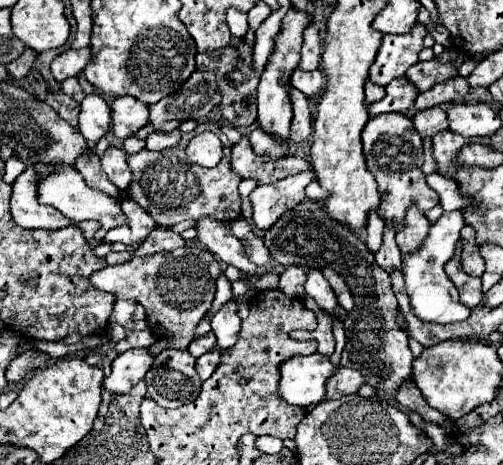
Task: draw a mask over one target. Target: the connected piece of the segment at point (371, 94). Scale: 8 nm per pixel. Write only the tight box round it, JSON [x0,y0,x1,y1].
[365,82,385,106]

